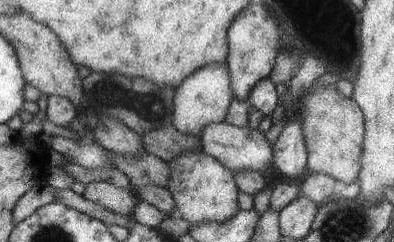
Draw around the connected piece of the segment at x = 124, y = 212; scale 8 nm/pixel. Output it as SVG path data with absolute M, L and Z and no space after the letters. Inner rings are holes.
M112 182L88 183L83 193L88 200L102 204L104 208L112 210L114 214L131 218L132 210L136 206L133 189L112 186Z

